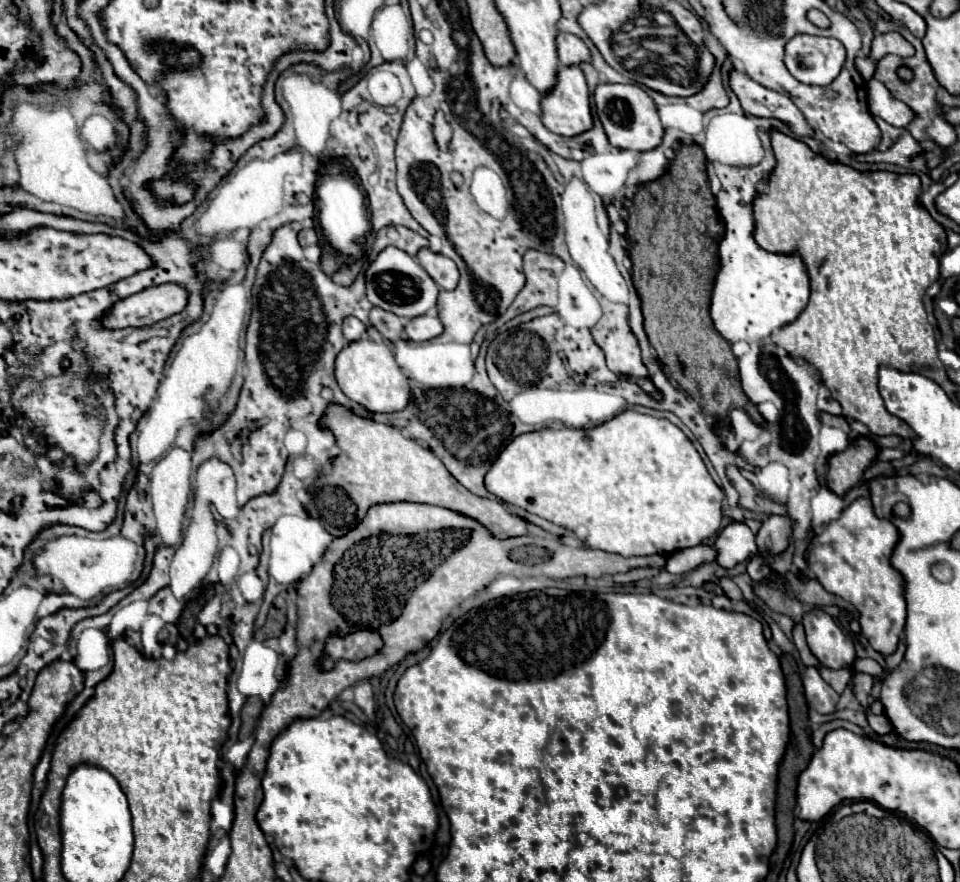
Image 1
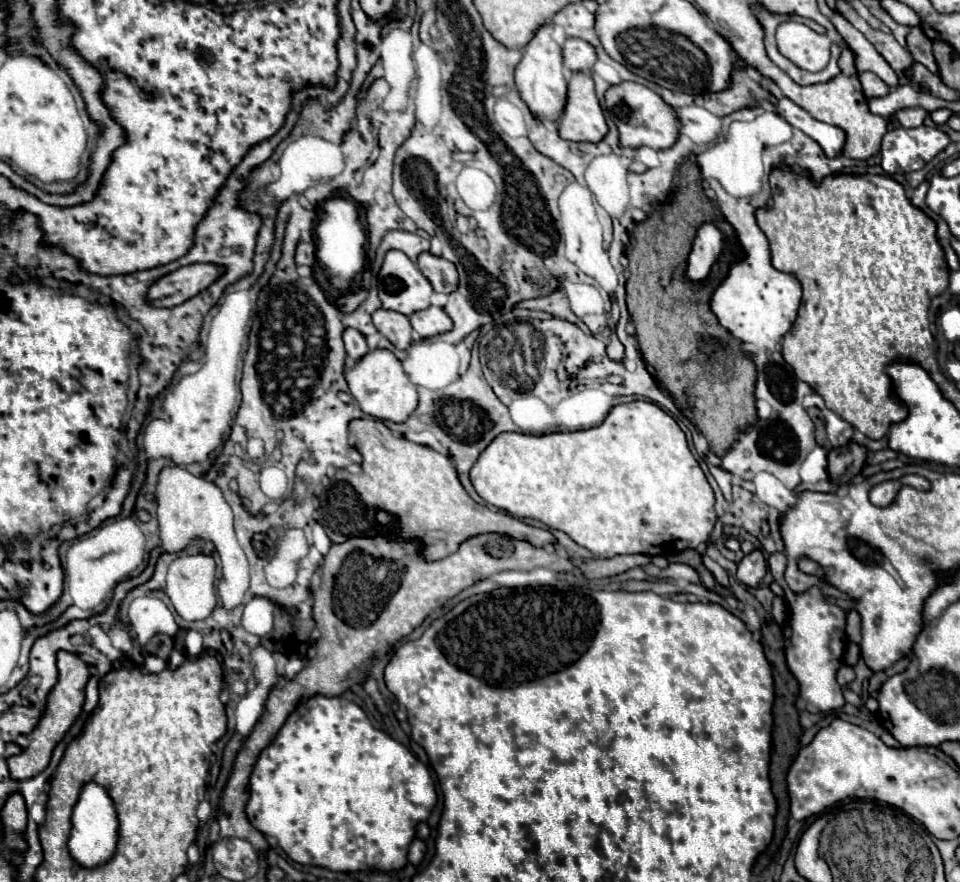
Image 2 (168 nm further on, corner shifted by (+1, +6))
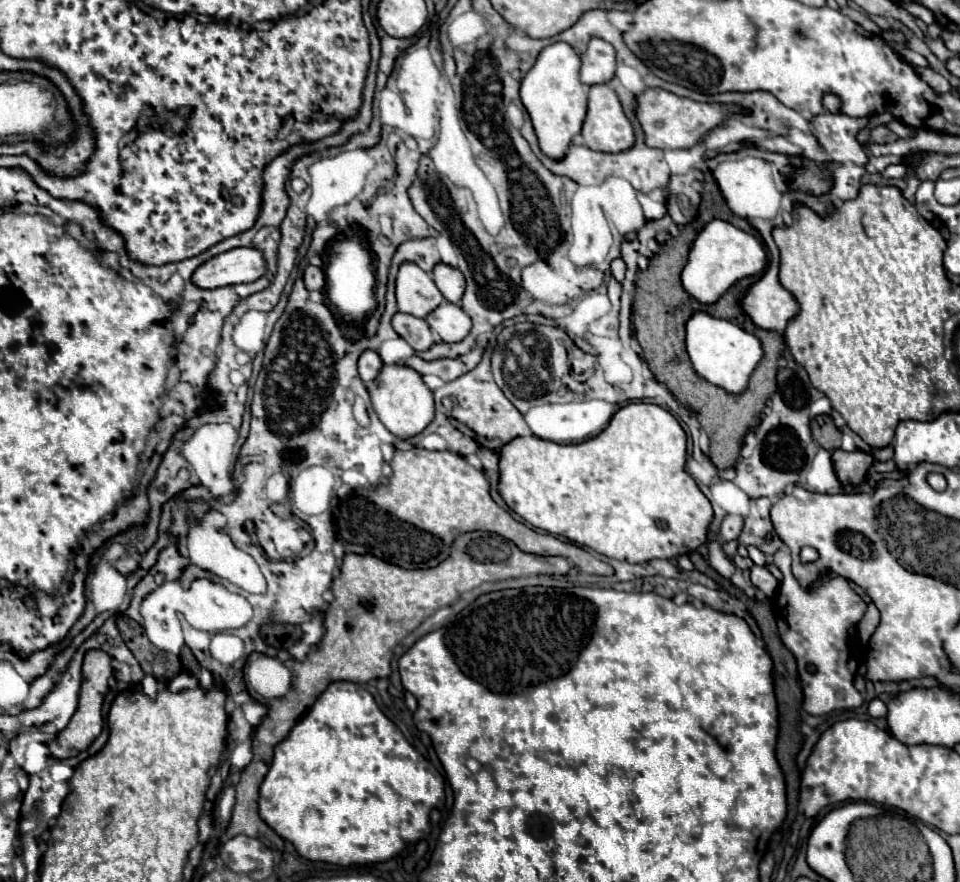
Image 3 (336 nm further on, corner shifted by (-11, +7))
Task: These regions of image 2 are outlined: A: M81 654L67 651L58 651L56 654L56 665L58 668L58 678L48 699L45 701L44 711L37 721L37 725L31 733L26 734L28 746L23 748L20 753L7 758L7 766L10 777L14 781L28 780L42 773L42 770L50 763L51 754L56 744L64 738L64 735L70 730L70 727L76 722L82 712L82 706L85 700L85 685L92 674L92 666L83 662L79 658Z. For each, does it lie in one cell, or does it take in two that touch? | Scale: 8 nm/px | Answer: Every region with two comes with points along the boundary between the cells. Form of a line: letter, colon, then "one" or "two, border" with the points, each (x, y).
A: one

